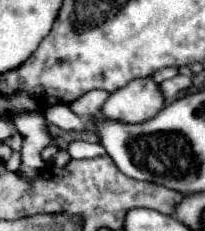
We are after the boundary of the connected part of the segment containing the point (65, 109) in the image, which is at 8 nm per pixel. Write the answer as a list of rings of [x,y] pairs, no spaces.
[[[66,103],[52,105],[52,107],[48,107],[44,113],[46,113],[48,123],[54,123],[54,125],[58,125],[58,127],[64,129],[64,131],[78,131],[78,129],[88,127],[88,123],[82,121],[76,113],[72,113]]]

